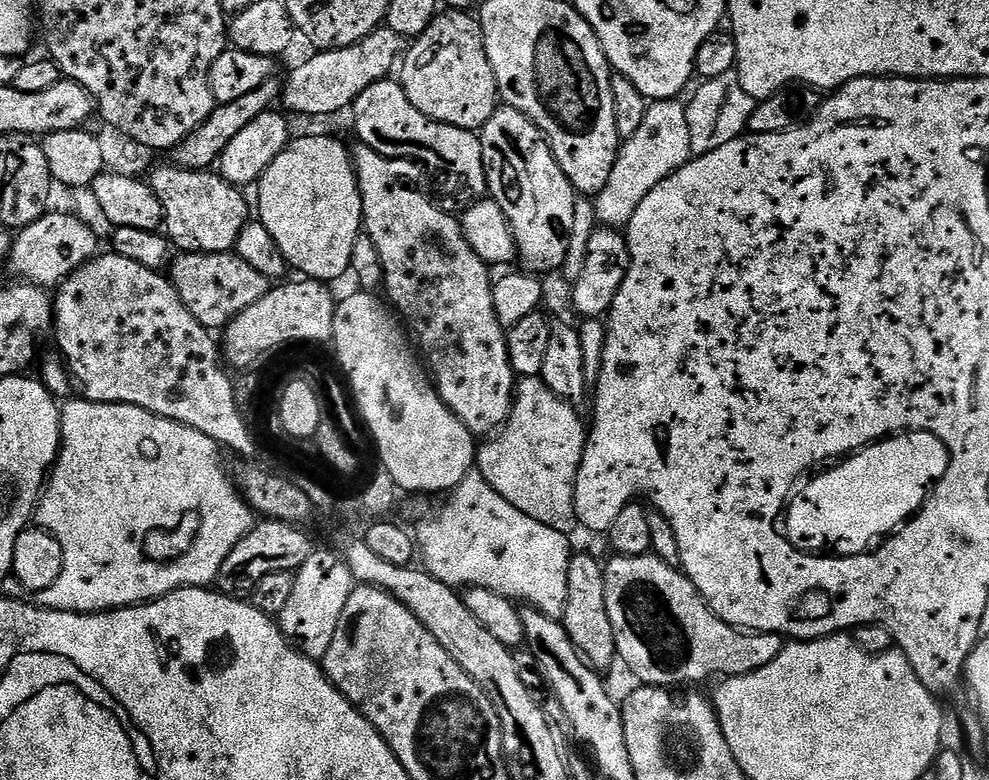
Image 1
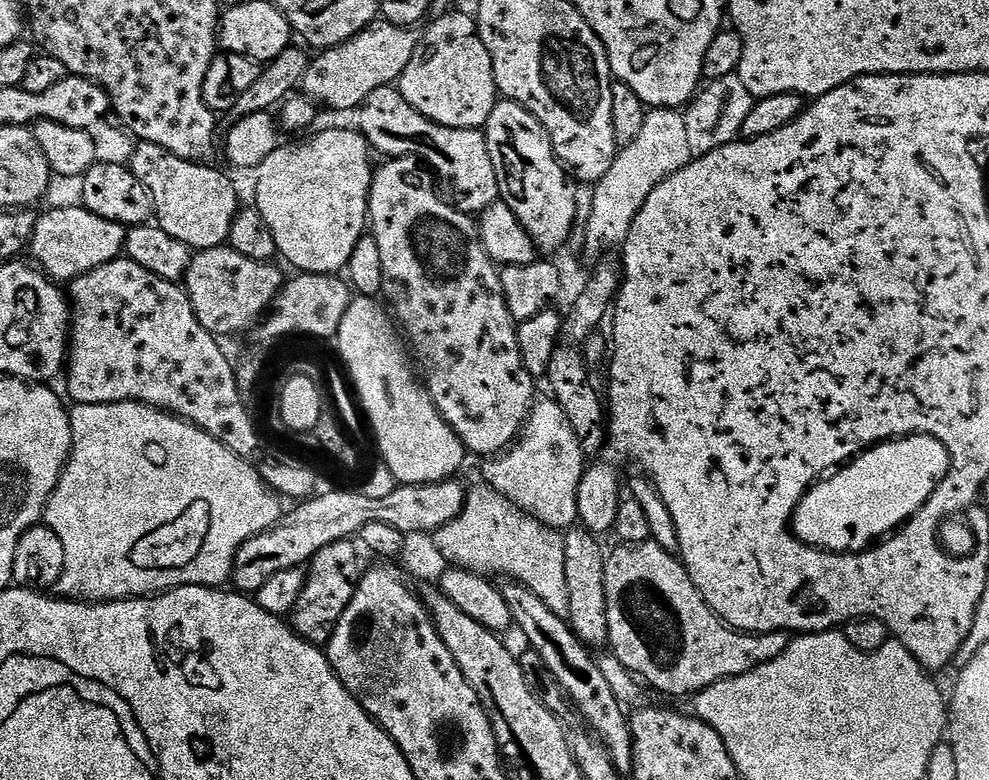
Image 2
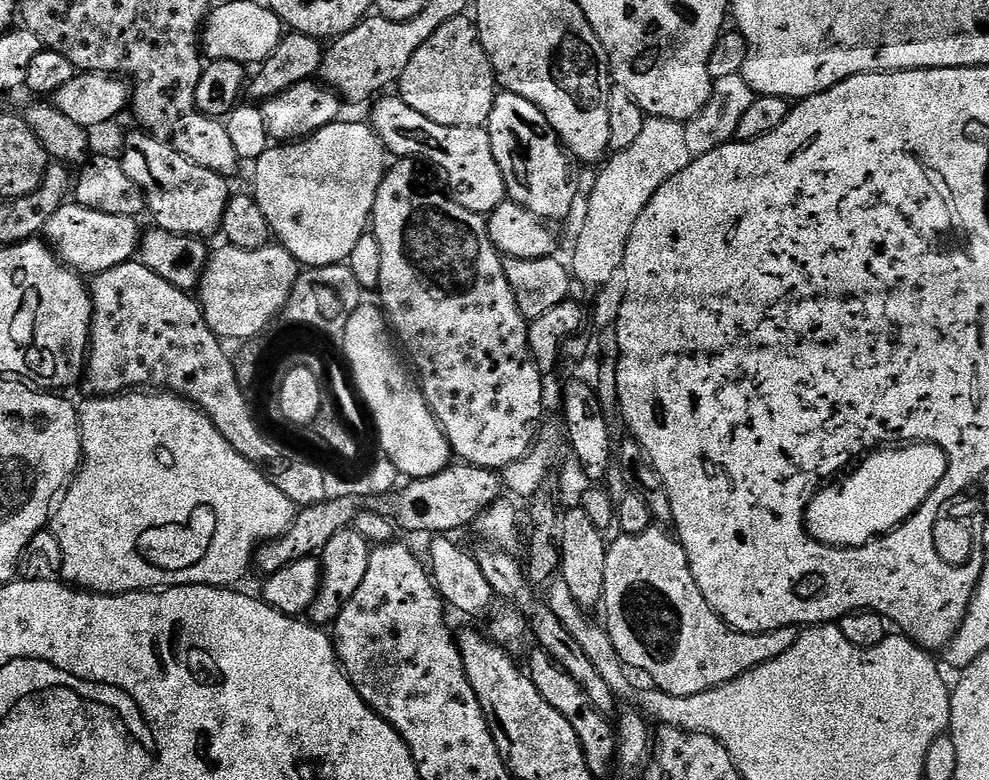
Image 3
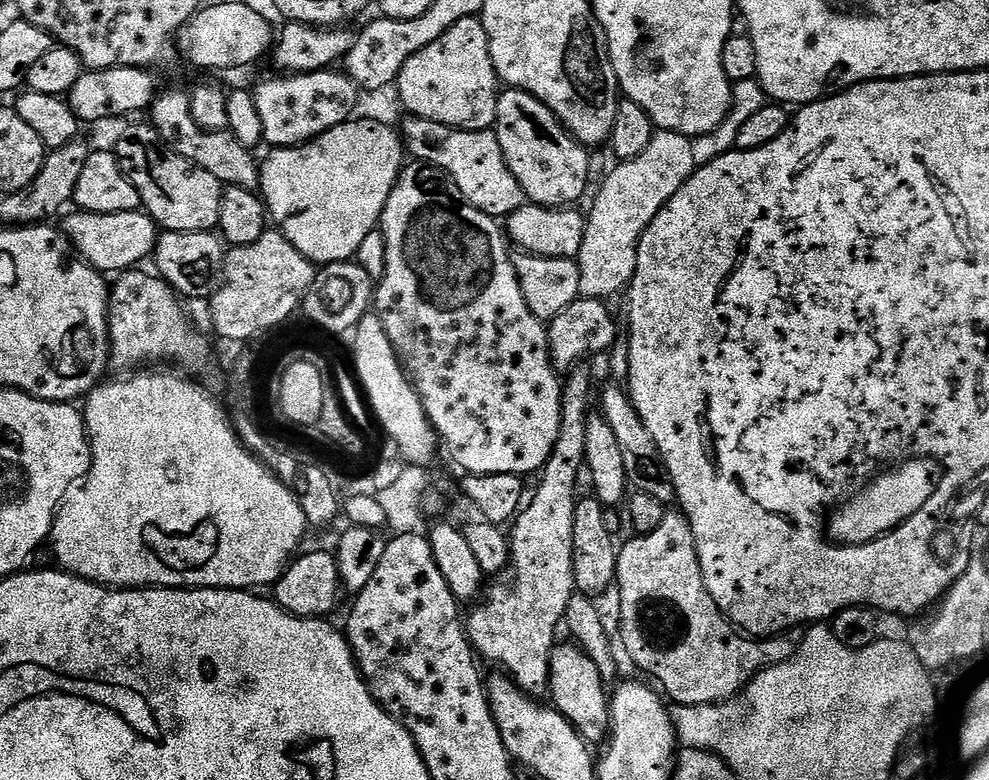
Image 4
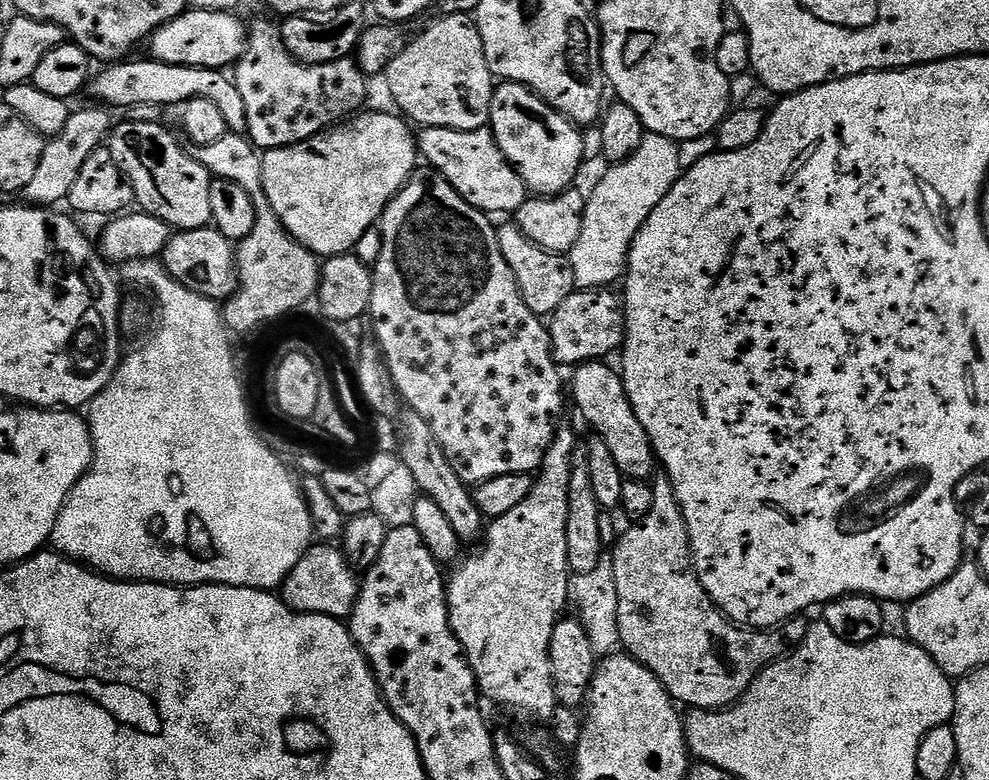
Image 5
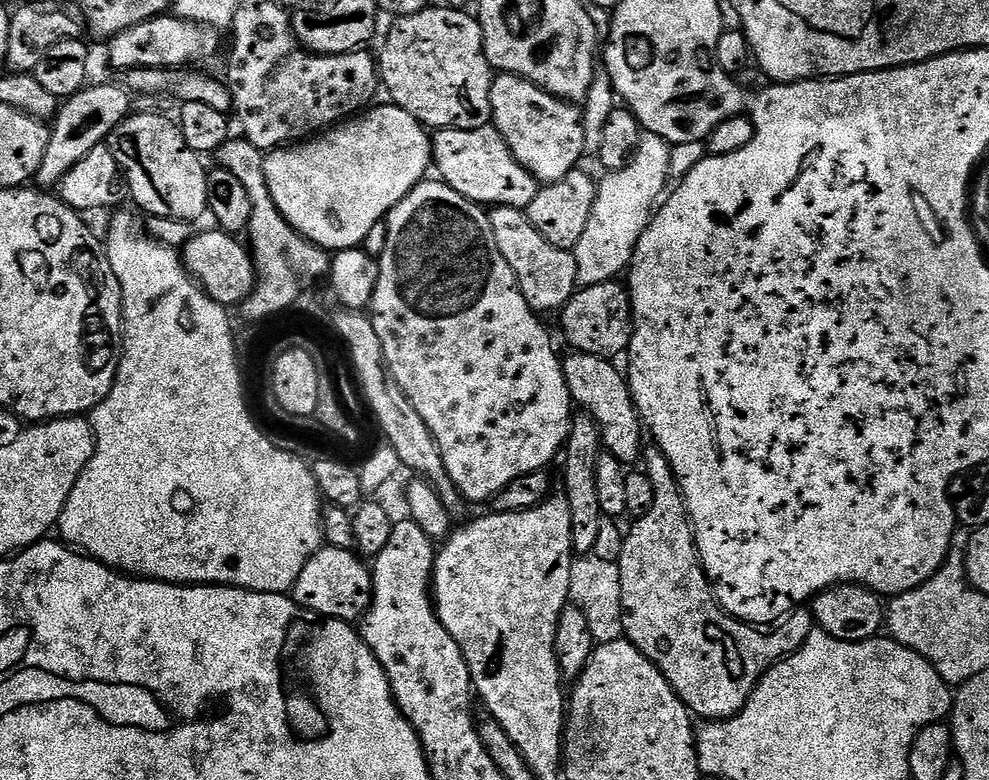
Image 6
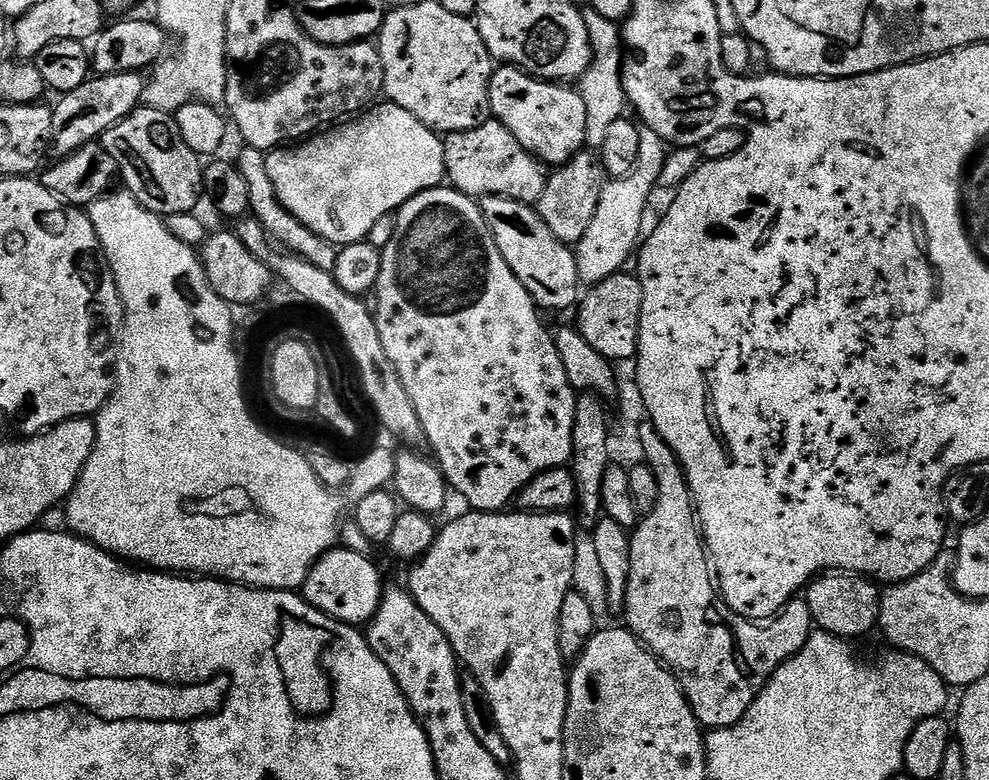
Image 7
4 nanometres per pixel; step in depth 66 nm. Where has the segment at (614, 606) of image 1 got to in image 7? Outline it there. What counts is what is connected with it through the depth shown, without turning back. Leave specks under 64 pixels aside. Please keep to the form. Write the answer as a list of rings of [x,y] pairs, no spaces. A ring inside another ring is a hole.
[[[645,422],[640,428],[642,434],[642,454],[644,455],[644,463],[648,465],[648,469],[654,474],[654,478],[658,482],[658,502],[654,502],[654,510],[650,510],[637,523],[634,531],[630,536],[630,578],[626,586],[626,598],[624,599],[623,619],[626,618],[627,627],[640,639],[641,644],[675,676],[677,682],[680,683],[680,689],[684,691],[684,697],[688,699],[688,705],[692,707],[692,712],[696,715],[701,729],[711,730],[714,728],[729,728],[738,723],[742,718],[742,714],[746,714],[746,710],[750,710],[750,706],[754,702],[754,698],[768,684],[768,680],[777,670],[788,661],[791,656],[796,656],[798,650],[802,650],[802,646],[808,641],[809,636],[814,631],[812,615],[810,614],[810,606],[807,599],[793,598],[789,600],[786,607],[781,612],[776,613],[771,620],[767,621],[766,626],[751,620],[746,620],[736,612],[728,609],[728,605],[718,595],[718,584],[714,579],[714,568],[710,563],[708,550],[704,542],[700,526],[696,518],[696,505],[692,502],[692,491],[688,489],[688,483],[684,477],[682,466],[678,462],[678,458],[674,454],[674,450],[670,450],[670,446],[662,438],[662,434],[658,434],[658,430],[651,422]]]

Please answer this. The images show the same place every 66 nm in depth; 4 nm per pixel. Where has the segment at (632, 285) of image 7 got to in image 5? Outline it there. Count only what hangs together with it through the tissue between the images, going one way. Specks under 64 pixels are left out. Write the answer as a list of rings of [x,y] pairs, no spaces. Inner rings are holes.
[[[574,290],[554,310],[547,321],[548,337],[552,339],[552,354],[557,365],[575,366],[587,360],[604,360],[624,342],[624,305],[612,290]]]

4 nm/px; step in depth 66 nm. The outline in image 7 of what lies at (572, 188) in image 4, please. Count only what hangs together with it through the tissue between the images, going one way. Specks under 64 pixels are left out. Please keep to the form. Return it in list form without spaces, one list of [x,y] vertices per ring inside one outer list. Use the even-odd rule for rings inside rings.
[[[500,66],[493,71],[488,83],[488,107],[494,119],[506,126],[516,141],[545,165],[565,164],[585,147],[586,102],[579,91],[567,83],[539,80],[523,68]]]

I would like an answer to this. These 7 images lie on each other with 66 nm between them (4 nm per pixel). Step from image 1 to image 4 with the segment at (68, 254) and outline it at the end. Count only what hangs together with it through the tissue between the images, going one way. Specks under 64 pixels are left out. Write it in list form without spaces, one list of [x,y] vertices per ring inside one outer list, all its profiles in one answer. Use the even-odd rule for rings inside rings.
[[[72,210],[67,213],[62,231],[77,256],[101,274],[123,274],[135,269],[156,249],[158,225],[147,212],[137,210],[122,214],[94,214]],[[72,212],[72,213],[71,213]]]

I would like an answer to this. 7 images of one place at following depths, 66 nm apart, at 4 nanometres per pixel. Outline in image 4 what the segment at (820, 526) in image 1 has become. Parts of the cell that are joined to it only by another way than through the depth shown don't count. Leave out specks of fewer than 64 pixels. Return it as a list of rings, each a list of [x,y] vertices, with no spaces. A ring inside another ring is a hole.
[[[908,458],[889,467],[892,468],[889,472],[870,481],[861,492],[854,493],[829,520],[827,517],[827,535],[841,544],[867,544],[897,528],[932,497],[934,476],[932,480],[931,466],[927,459]]]

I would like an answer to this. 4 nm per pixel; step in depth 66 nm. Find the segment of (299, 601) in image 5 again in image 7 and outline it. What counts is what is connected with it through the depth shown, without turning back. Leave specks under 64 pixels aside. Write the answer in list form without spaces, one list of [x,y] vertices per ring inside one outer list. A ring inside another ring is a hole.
[[[333,548],[310,570],[302,589],[304,600],[343,624],[367,625],[374,618],[386,591],[384,576],[374,561],[372,556],[354,554],[354,550]]]

